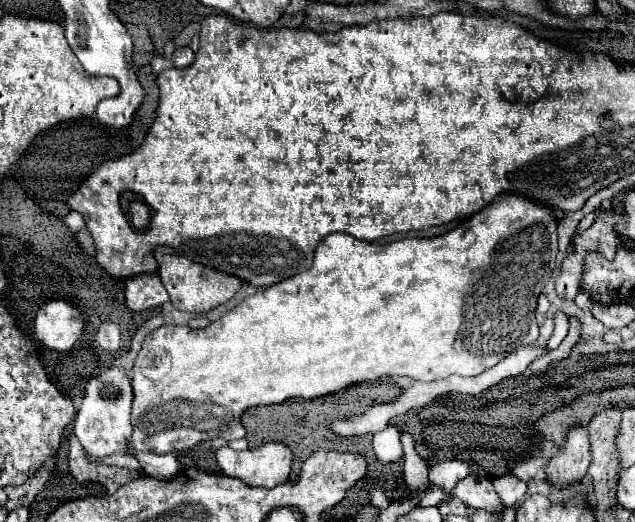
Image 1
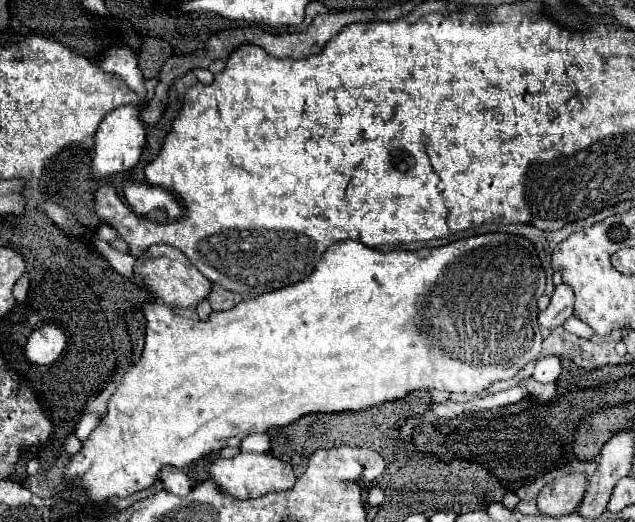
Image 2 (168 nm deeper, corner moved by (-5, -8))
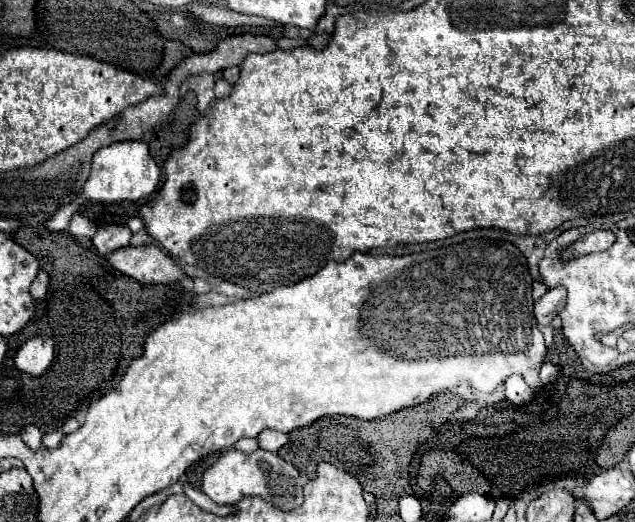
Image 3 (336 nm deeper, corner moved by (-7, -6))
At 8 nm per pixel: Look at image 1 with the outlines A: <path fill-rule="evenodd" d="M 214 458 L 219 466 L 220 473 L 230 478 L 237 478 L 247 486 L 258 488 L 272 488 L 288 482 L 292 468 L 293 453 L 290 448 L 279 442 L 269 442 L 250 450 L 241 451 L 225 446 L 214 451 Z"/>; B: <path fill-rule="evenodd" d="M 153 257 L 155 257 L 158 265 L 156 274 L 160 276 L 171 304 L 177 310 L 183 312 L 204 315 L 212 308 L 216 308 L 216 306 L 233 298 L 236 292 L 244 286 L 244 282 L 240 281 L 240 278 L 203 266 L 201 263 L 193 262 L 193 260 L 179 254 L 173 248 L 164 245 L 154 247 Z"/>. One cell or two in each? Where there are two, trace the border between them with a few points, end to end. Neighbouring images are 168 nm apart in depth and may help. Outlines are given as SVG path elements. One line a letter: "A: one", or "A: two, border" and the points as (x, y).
A: one
B: one

